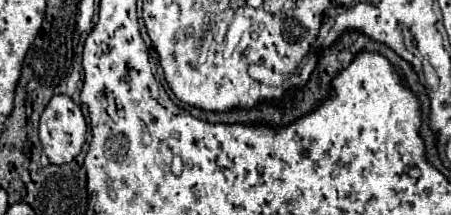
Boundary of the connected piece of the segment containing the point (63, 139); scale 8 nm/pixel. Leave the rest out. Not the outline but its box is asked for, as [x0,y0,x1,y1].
[40,95,86,165]

